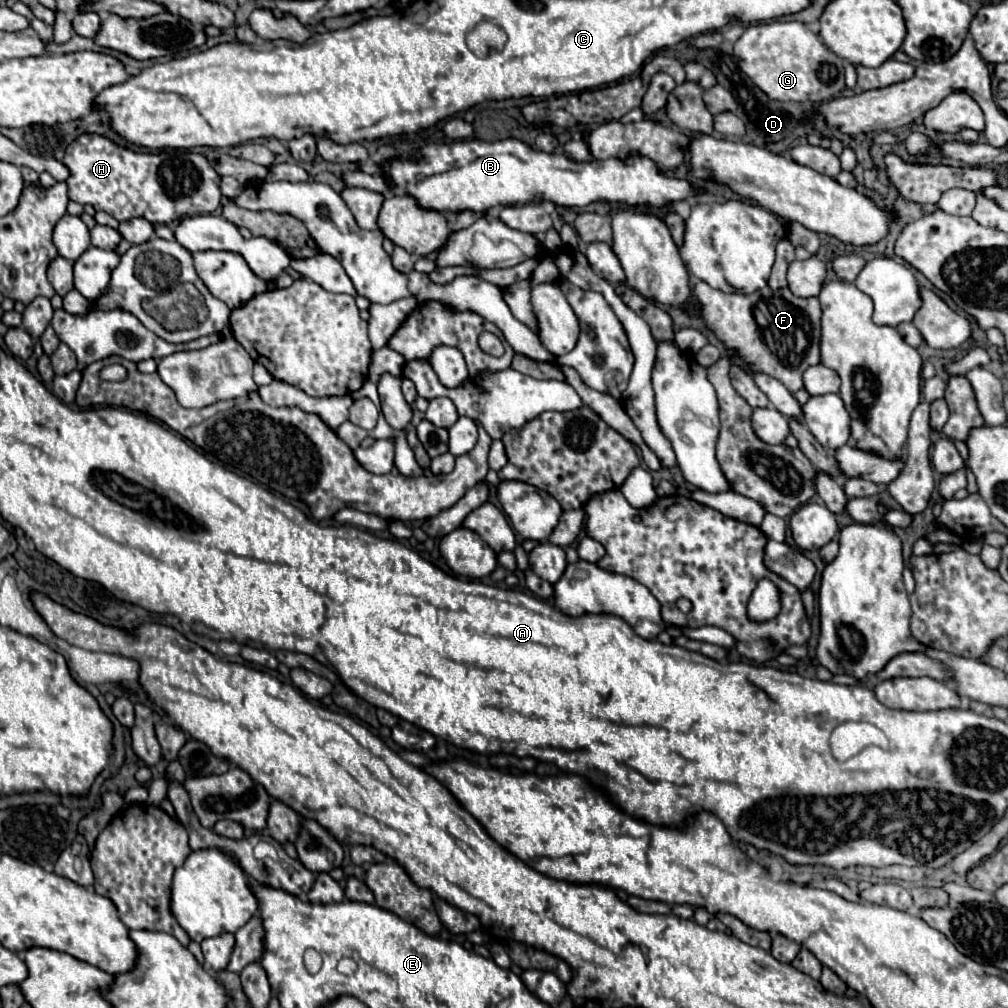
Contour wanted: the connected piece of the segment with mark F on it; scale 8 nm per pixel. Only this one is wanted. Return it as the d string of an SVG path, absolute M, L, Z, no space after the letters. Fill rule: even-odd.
M697 283L693 287L695 299L701 303L701 317L705 319L705 325L717 335L721 343L735 349L753 369L767 373L775 379L779 379L789 391L803 389L803 373L821 363L821 305L817 297L795 297L789 289L773 291L771 287L763 287L751 295L739 295L739 293L723 293L707 283Z

